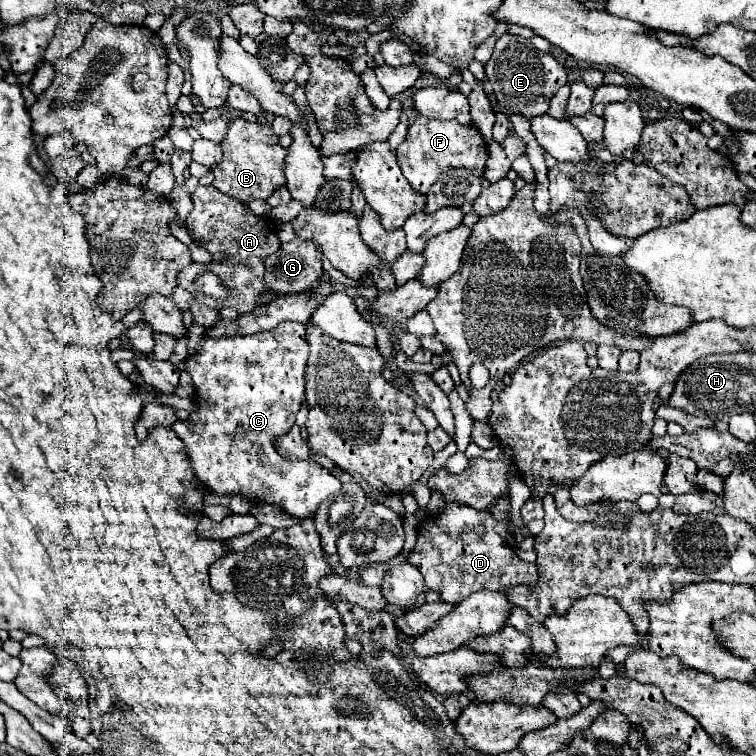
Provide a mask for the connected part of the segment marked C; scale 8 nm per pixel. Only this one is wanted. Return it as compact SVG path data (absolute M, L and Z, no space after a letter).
M291 321L279 323L273 331L261 331L257 335L247 337L201 337L197 353L191 359L187 359L187 371L189 375L197 377L193 379L193 383L197 391L205 391L205 395L199 393L195 397L197 411L193 411L187 421L175 421L171 429L177 433L181 441L185 441L193 469L209 491L217 495L243 493L253 501L275 503L287 513L301 519L315 511L327 497L341 491L341 481L315 461L285 459L273 447L273 439L289 431L289 427L295 424L297 411L305 403L303 375L307 355L309 343L305 341L305 325Z

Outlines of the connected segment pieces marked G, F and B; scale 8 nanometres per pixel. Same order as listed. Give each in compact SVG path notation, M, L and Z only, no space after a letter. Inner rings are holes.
M295 237L265 259L265 287L273 293L297 293L323 275L321 253L313 243Z
M423 115L413 121L405 141L397 147L397 159L405 179L419 193L427 193L427 189L437 181L437 177L451 167L465 167L473 171L473 175L483 175L483 167L487 161L487 143L477 127L461 125L457 121L439 121L425 119Z
M239 117L230 122L220 145L223 149L223 161L213 169L215 173L213 187L219 189L221 193L235 197L241 203L249 203L253 199L261 199L261 201L269 199L277 187L285 185L283 169L285 169L287 149L279 147L279 139L275 137L269 125L249 123ZM225 151L231 151L231 157L224 157Z

